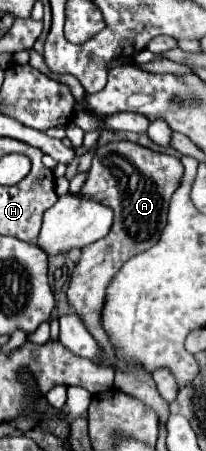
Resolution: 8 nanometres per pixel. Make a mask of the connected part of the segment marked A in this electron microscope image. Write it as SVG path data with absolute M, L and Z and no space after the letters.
M112 141L104 147L98 147L94 153L94 161L88 171L86 183L80 189L80 197L98 199L106 207L112 207L114 225L102 241L82 247L82 255L70 275L66 299L74 313L82 319L84 327L88 327L88 331L94 335L96 343L100 343L100 349L104 351L102 359L106 359L108 363L114 361L114 353L100 323L106 287L128 259L148 251L158 243L166 225L172 193L178 189L182 173L184 167L180 159L140 147L130 141Z

